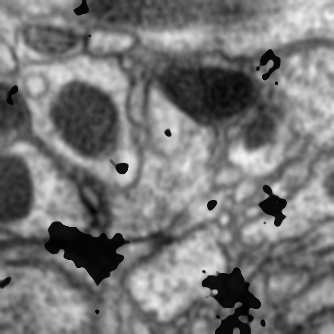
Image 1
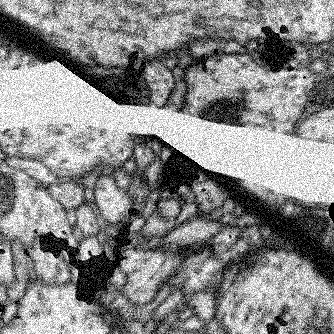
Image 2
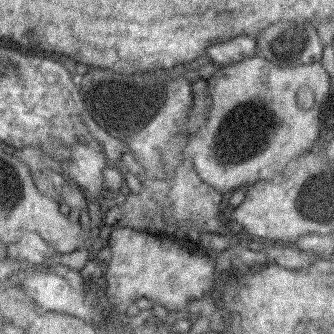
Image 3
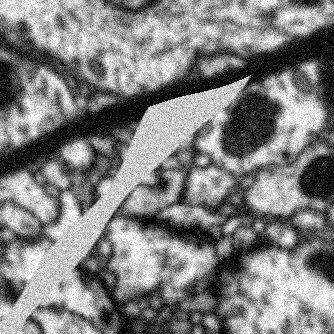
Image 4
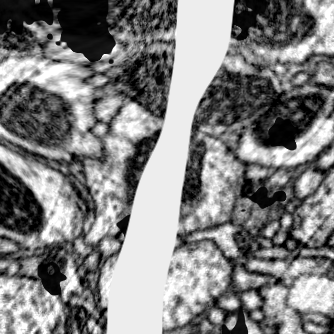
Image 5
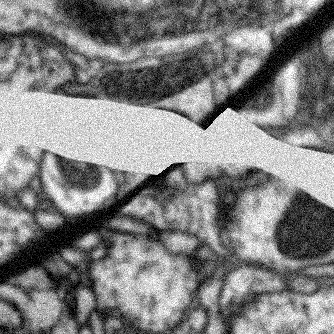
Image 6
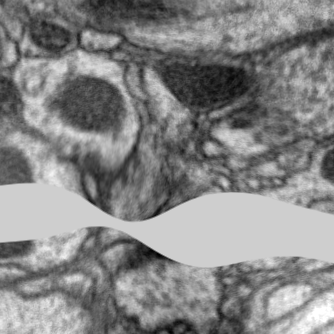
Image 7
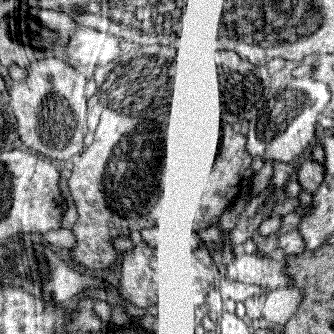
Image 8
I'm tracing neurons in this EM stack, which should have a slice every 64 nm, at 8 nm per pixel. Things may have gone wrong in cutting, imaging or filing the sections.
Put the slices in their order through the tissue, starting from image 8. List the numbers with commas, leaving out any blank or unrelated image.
8, 5, 6, 1, 7, 3, 4, 2

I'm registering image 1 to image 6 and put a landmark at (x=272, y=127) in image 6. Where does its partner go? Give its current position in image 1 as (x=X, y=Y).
(x=51, y=148)

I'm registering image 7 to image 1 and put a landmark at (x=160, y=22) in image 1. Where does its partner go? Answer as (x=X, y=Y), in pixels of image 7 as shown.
(x=152, y=23)

